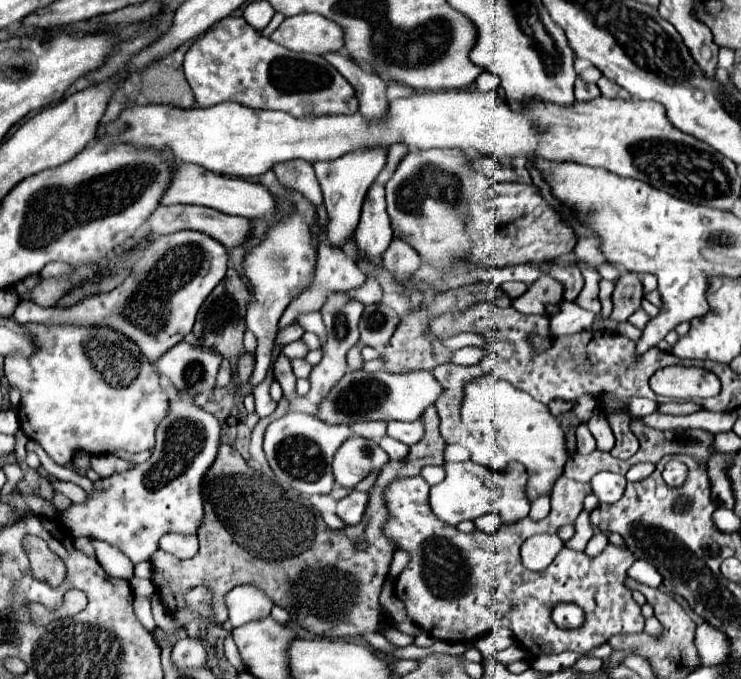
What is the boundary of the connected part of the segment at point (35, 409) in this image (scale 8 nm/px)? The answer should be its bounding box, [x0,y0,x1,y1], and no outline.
[4,324,168,466]

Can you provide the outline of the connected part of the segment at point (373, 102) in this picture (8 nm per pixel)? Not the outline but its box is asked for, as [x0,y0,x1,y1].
[324,52,388,120]

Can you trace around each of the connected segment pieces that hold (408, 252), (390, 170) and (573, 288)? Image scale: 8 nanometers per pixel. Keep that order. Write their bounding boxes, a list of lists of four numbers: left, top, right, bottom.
[[382,238,422,278],[384,146,408,178],[546,264,584,302]]

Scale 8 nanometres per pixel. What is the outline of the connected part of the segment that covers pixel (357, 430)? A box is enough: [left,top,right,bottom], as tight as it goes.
[350,422,386,440]

